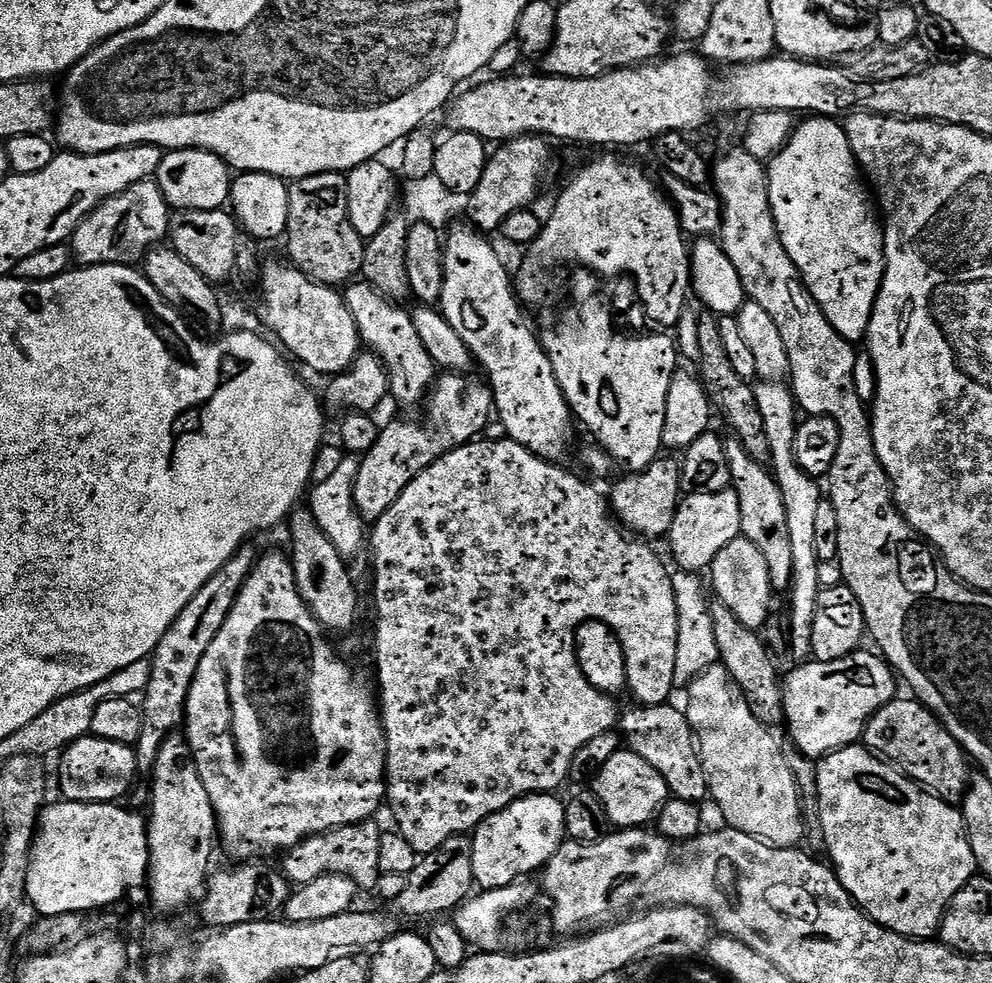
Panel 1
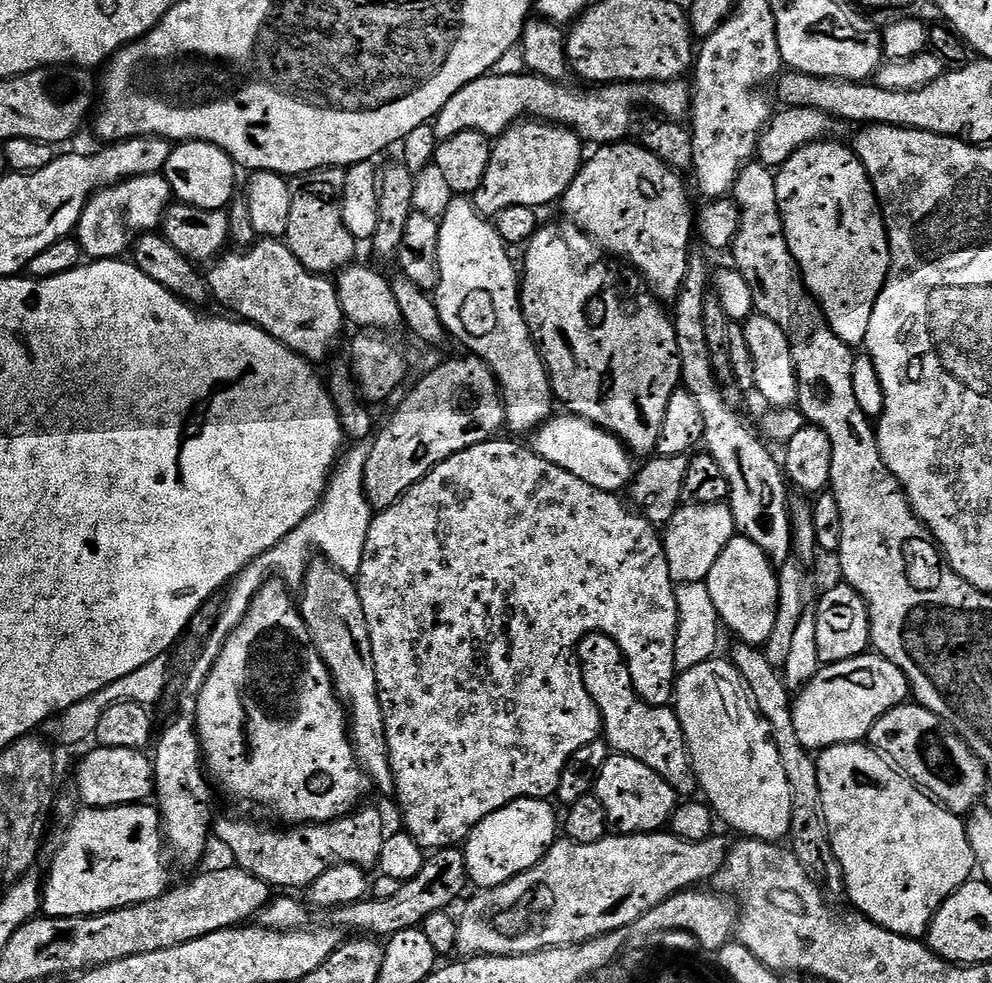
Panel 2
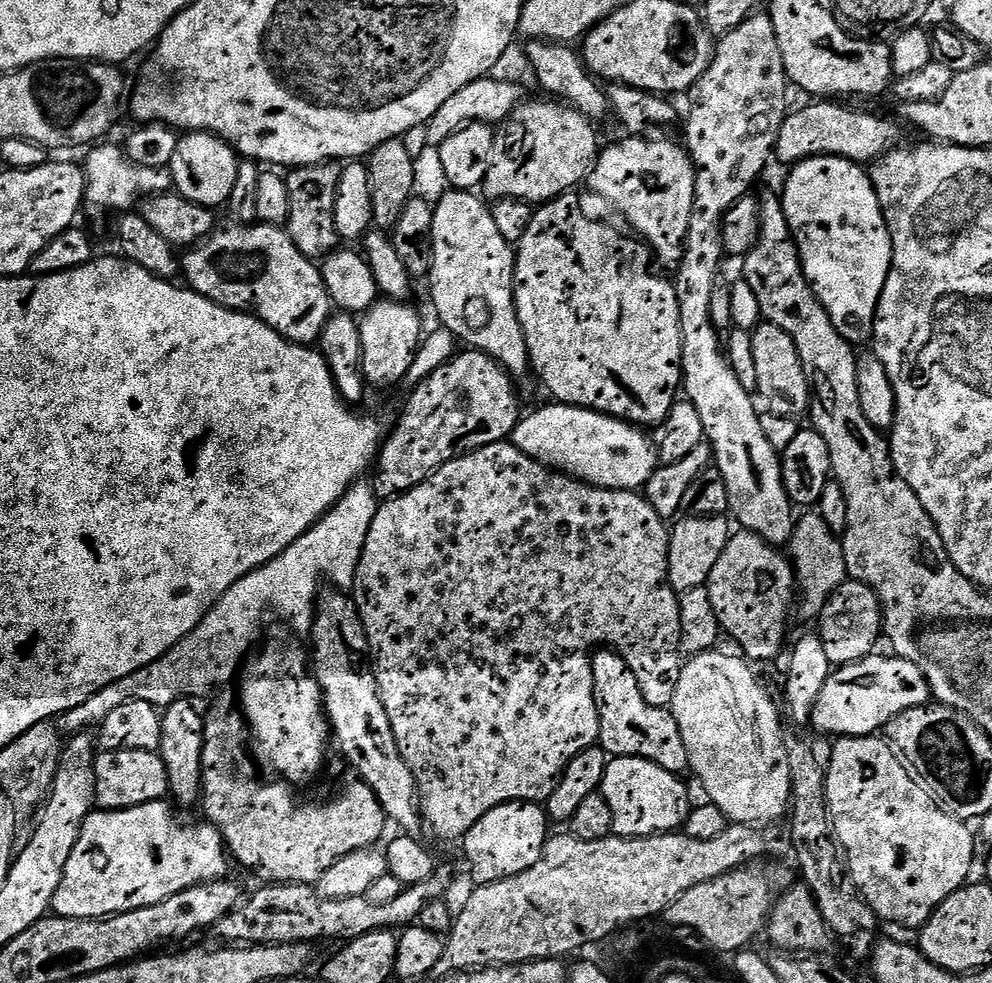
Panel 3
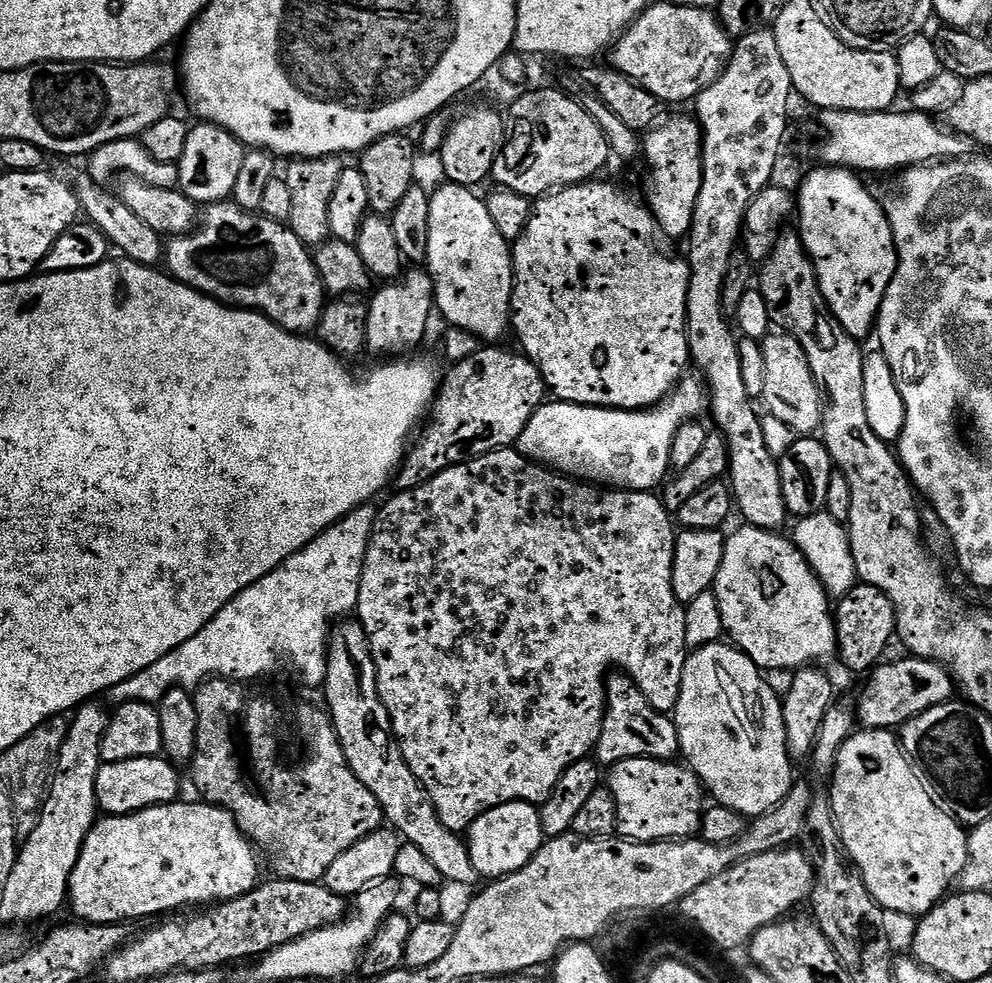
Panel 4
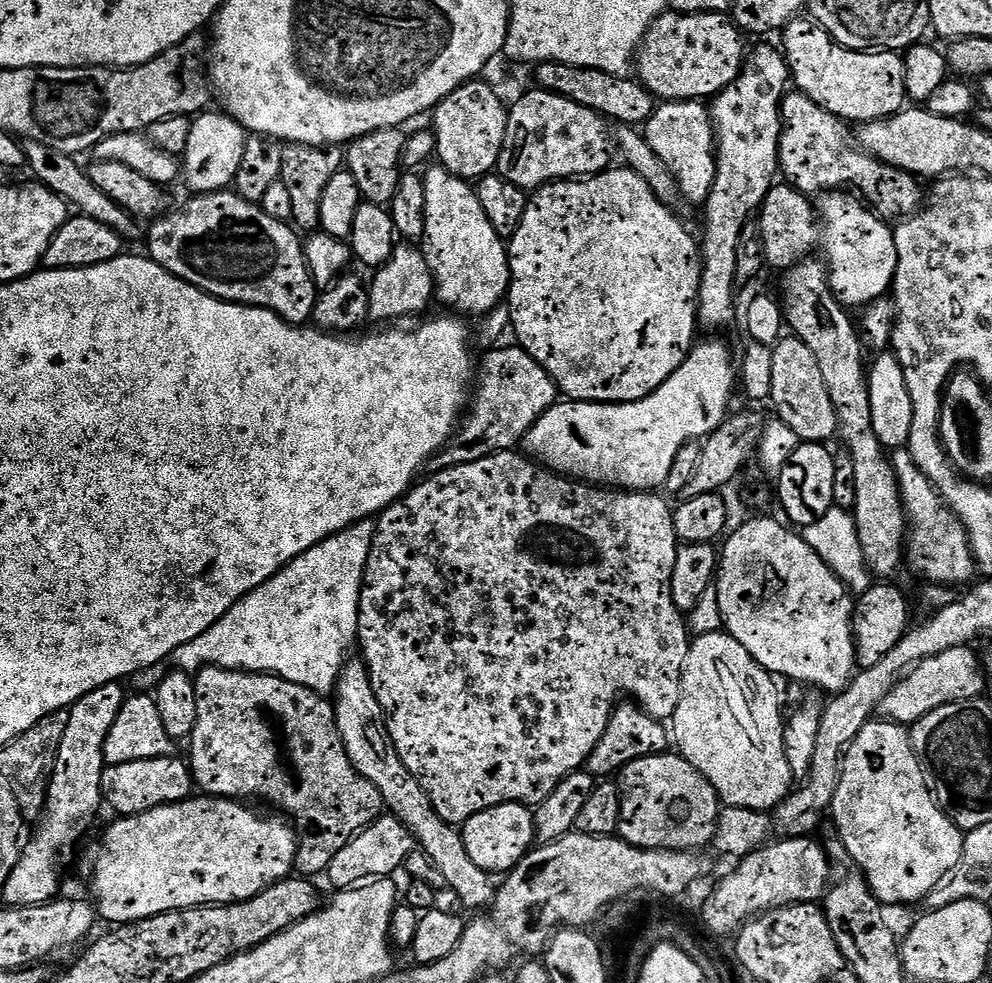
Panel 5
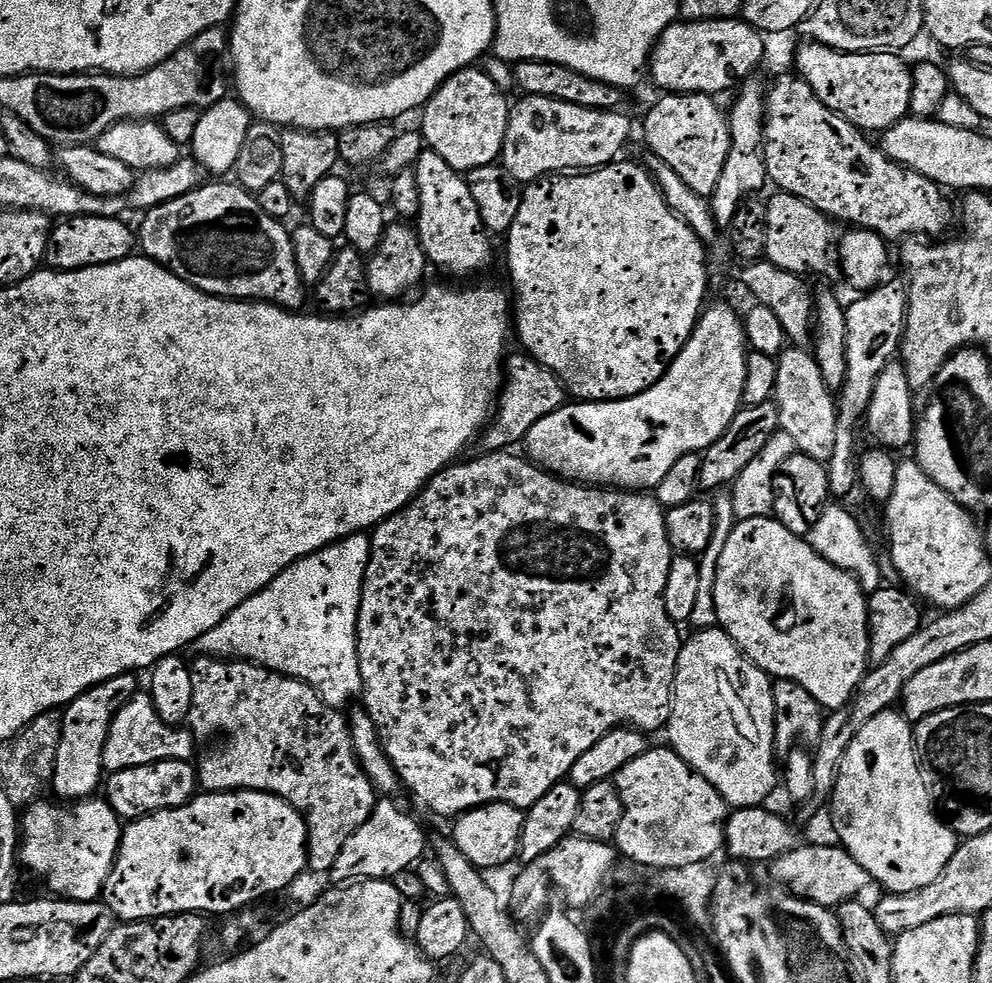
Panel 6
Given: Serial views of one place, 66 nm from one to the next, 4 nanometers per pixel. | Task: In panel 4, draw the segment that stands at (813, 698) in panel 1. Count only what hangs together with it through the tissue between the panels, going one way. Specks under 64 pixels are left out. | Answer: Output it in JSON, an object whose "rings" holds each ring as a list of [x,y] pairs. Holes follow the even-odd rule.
{"rings":[[[907,659],[896,660],[893,664],[881,663],[871,669],[867,677],[868,685],[860,696],[860,708],[858,707],[858,720],[865,729],[899,729],[910,718],[953,699],[954,681],[945,665],[935,660]]]}

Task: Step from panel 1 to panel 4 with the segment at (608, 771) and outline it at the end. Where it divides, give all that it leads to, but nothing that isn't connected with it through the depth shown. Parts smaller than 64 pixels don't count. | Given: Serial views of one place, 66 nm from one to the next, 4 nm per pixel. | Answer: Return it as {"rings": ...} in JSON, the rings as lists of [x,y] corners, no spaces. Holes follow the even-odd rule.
{"rings":[[[641,758],[613,764],[609,772],[612,773],[607,773],[606,787],[618,802],[616,830],[623,839],[654,844],[657,840],[692,838],[699,833],[706,792],[691,768],[680,762]]]}

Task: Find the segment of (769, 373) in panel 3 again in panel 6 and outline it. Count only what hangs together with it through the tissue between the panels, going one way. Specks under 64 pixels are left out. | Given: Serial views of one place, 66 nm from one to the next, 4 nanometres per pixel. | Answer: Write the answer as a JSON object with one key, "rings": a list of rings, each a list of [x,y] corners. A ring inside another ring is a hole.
{"rings":[[[788,346],[780,353],[778,382],[774,402],[780,408],[780,427],[796,443],[797,453],[821,462],[834,454],[834,438],[838,434],[838,400],[833,389],[826,386],[815,355],[804,346]]]}

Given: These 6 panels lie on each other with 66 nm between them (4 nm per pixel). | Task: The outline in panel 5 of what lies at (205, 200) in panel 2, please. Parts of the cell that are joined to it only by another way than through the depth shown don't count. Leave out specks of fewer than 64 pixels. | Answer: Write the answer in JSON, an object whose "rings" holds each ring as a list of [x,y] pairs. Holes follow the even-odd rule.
{"rings":[[[205,110],[192,120],[190,146],[186,146],[182,157],[182,176],[196,194],[223,192],[235,181],[238,166],[242,162],[242,150],[248,136],[244,128],[232,116],[223,111]]]}

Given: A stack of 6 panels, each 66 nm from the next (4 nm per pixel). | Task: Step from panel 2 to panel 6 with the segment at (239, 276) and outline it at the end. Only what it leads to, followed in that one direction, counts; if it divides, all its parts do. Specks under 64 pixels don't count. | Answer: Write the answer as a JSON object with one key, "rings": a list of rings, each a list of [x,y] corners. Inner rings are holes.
{"rings":[[[235,182],[205,183],[177,200],[151,208],[143,217],[144,225],[138,228],[138,244],[143,255],[169,268],[178,278],[190,286],[211,296],[222,296],[226,300],[263,302],[275,304],[285,310],[300,310],[304,304],[306,285],[300,276],[298,262],[294,258],[292,233],[281,221],[270,218],[262,210],[259,199]]]}

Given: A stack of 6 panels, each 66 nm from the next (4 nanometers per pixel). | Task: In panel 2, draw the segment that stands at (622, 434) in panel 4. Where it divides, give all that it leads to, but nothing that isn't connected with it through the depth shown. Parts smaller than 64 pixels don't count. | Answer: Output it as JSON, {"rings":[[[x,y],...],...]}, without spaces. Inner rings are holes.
{"rings":[[[571,414],[553,415],[545,424],[541,424],[530,436],[530,447],[546,462],[554,466],[562,466],[574,478],[582,478],[582,482],[590,482],[598,490],[623,493],[631,485],[634,475],[633,453],[612,432],[599,428],[581,416]]]}

